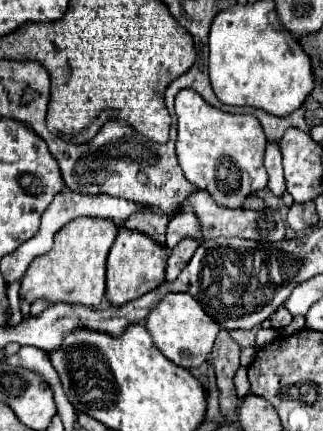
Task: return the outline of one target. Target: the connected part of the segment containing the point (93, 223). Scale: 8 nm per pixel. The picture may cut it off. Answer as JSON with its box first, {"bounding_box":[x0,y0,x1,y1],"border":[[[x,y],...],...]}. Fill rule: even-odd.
{"bounding_box":[19,218,117,308],"border":[[[77,218],[55,234],[55,244],[45,256],[37,256],[27,268],[19,296],[33,304],[35,300],[67,302],[97,308],[105,294],[105,262],[117,236],[117,226],[103,218]]]}

